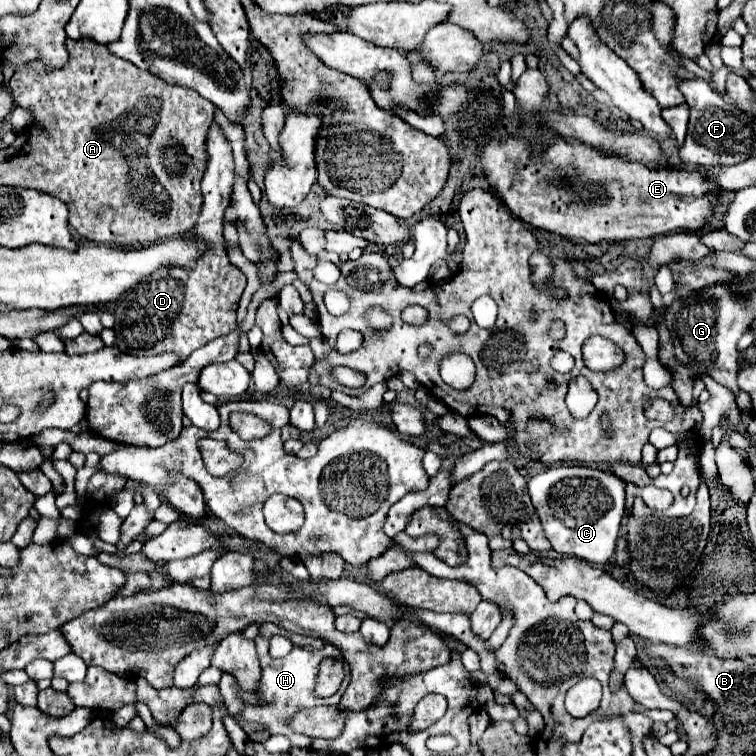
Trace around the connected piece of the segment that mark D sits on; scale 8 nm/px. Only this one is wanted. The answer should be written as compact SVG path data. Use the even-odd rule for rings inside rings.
M216 121L212 123L212 129L208 133L208 155L210 155L208 169L202 179L204 203L194 227L194 239L200 239L206 245L206 251L200 255L194 269L186 269L178 265L158 269L152 275L144 277L144 281L140 281L134 289L126 291L118 299L114 309L114 317L116 317L114 331L116 331L116 347L122 349L124 353L132 353L138 357L174 353L180 357L180 363L182 363L192 351L200 349L208 341L214 341L238 327L238 301L246 287L246 275L228 261L226 241L222 235L222 229L224 229L222 217L224 217L224 209L228 207L228 197L232 195L232 149L228 149L228 141L224 141L224 135L220 133L220 127L216 127Z

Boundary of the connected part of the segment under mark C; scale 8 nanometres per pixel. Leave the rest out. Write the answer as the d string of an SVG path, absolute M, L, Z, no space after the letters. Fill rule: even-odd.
M562 465L530 477L528 495L556 553L602 565L612 559L616 549L624 515L624 487L624 479L610 471L586 465Z

